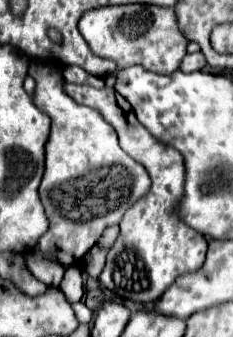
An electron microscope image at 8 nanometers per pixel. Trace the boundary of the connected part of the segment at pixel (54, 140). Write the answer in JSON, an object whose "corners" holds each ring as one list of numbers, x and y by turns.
{"corners":[[34,61,30,77,36,81,34,103,52,119,46,143,46,169,40,183,40,199,46,209,50,227,40,237,38,247,56,251,64,267,80,259,98,243,104,229,116,225,128,207,132,207,150,189,146,169,134,161,120,145,116,131,92,107,76,103,64,91,62,67]]}

